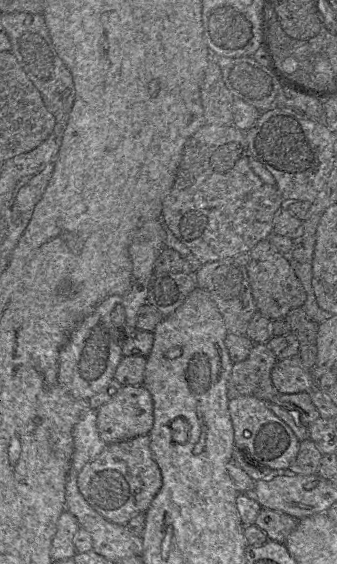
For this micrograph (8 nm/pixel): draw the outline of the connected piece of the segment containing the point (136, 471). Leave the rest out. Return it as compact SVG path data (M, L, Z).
M150 436L108 444L80 471L78 488L85 500L107 520L127 525L131 518L145 513L162 486L162 475L150 446Z

